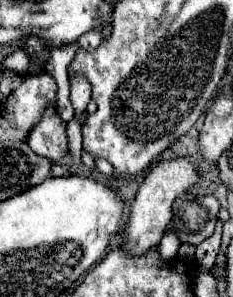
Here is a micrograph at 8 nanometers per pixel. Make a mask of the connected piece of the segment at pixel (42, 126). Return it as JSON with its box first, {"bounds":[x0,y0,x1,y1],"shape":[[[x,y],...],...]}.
{"bounds":[25,106,67,160],"shape":[[[55,106],[43,110],[41,120],[29,130],[25,142],[35,154],[51,160],[59,160],[67,154],[65,122],[59,118]]]}

